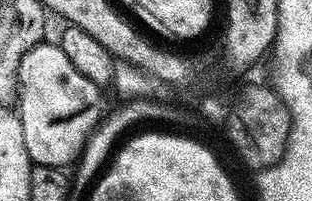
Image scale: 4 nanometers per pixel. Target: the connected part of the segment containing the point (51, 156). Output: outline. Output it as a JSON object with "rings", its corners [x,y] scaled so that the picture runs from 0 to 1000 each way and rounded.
{"rings":[[[138,199],[74,264],[54,363],[54,562],[103,811],[215,836],[253,786],[337,567],[317,468],[321,433],[234,338],[199,224]]]}

